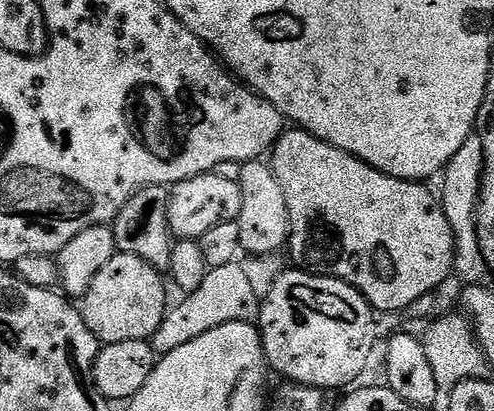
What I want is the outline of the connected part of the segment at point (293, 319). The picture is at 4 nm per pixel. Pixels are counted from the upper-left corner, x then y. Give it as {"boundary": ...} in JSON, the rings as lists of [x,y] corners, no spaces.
{"boundary":[[[287,269],[262,300],[257,326],[259,336],[263,339],[267,366],[274,374],[276,371],[284,375],[284,380],[332,393],[338,387],[350,388],[356,382],[354,379],[366,369],[371,359],[371,350],[375,347],[375,318],[376,312],[367,298],[343,279],[312,273],[306,269]]]}

